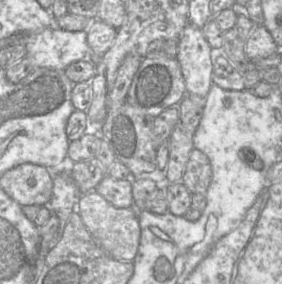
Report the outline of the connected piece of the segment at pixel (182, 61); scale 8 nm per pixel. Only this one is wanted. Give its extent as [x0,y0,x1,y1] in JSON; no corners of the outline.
[177,23,212,98]

